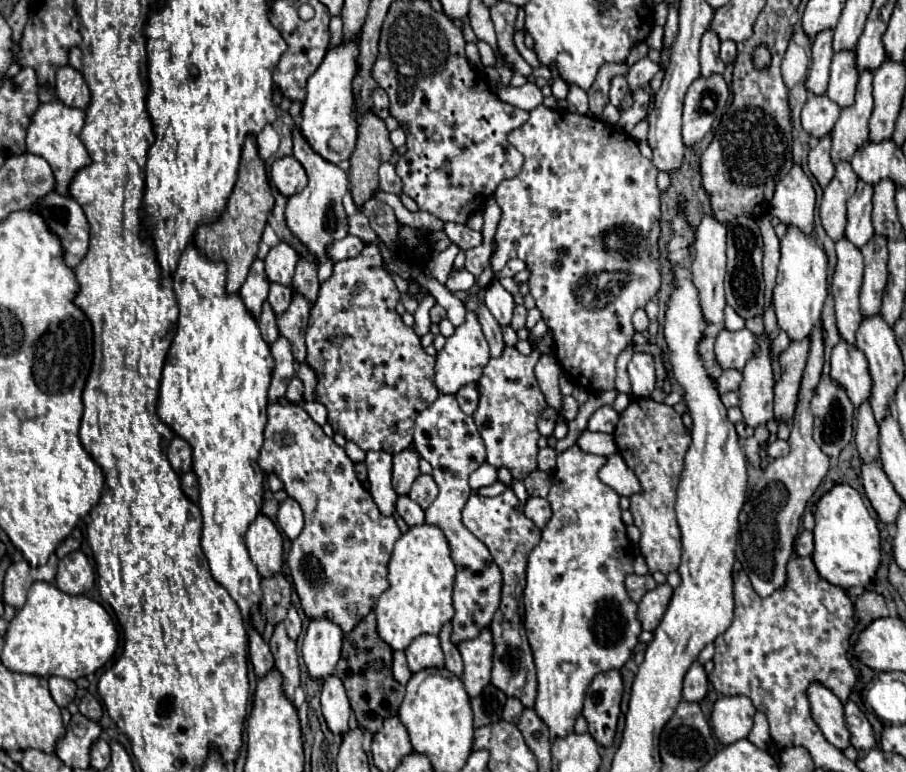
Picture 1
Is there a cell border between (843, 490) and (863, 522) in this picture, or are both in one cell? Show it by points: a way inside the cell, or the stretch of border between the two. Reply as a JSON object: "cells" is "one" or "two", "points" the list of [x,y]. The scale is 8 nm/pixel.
{"cells":"one","points":[[857,528]]}

